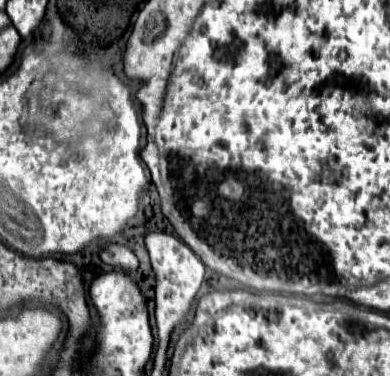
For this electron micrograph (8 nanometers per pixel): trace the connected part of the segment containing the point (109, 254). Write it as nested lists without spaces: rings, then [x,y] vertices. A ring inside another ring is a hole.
[[[111,242],[105,248],[101,248],[99,256],[101,256],[101,260],[105,264],[109,264],[113,268],[123,268],[127,272],[133,272],[139,266],[139,260],[133,254],[133,250],[127,248],[127,246],[123,246],[123,244],[117,244],[117,242]]]

